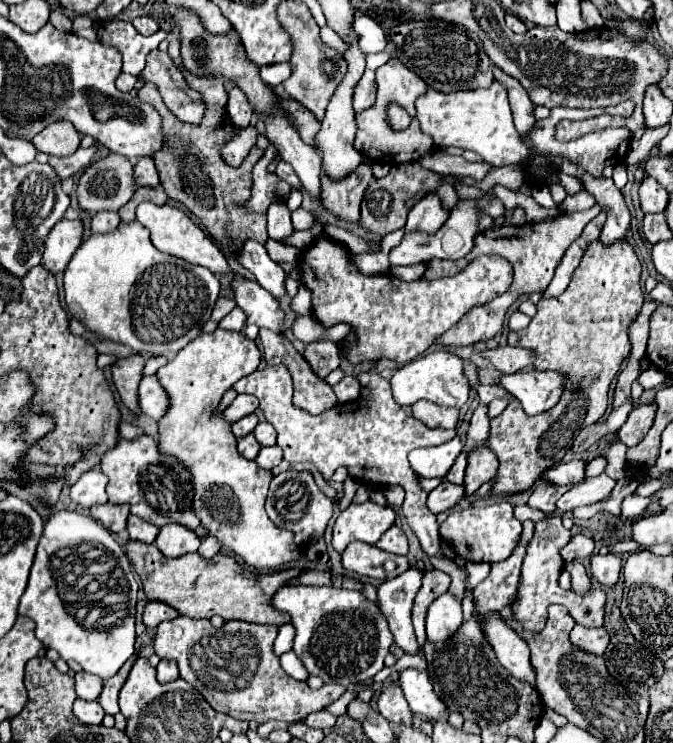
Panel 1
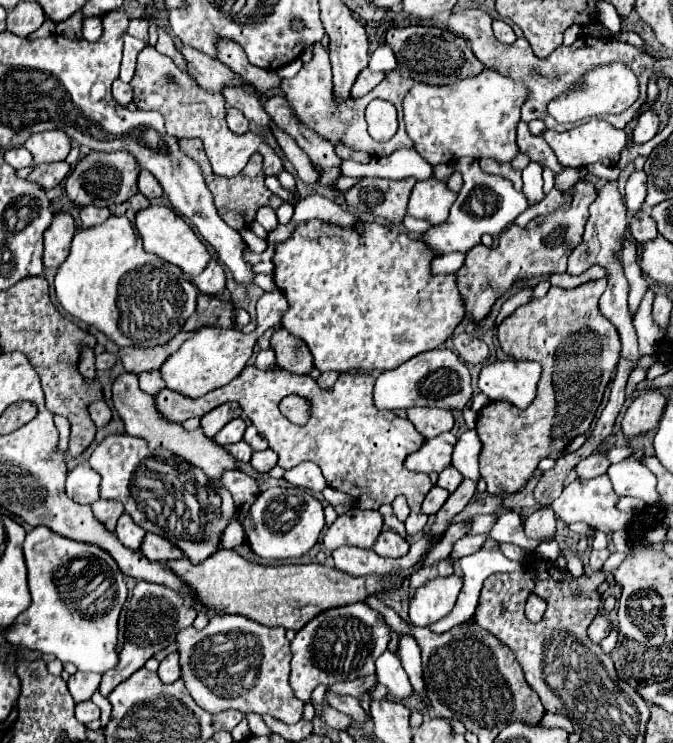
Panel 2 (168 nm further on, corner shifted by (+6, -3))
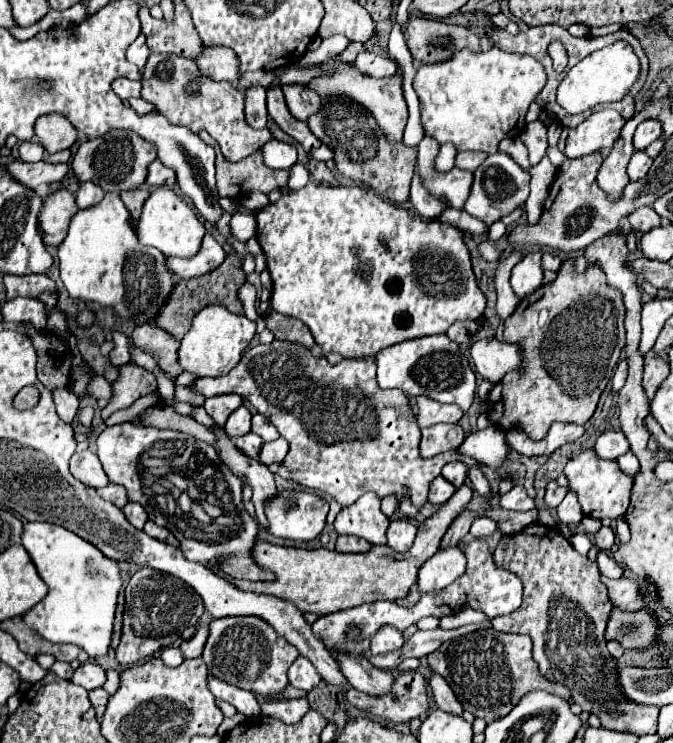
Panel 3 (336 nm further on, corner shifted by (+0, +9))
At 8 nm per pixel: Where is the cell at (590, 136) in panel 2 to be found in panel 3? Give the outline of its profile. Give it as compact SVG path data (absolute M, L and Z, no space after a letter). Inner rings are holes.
M611 108L594 112L577 128L567 130L563 154L567 158L581 158L593 152L601 152L605 148L609 150L619 138L623 126L625 120Z

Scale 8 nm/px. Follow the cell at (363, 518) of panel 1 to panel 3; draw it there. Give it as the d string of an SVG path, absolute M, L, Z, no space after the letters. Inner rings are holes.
M363 494L361 500L343 508L335 518L337 534L353 534L371 544L385 544L385 530L389 518L381 512L381 498L377 494Z

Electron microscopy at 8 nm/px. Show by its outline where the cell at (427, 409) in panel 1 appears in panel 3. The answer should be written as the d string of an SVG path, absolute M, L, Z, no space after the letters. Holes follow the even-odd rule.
M419 396L417 398L417 422L421 424L421 428L439 424L439 422L459 422L459 418L463 416L463 410L455 404L439 404L427 396Z

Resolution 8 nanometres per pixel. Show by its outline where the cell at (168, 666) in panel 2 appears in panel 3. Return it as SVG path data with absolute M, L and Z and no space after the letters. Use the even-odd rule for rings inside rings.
M207 620L197 628L197 632L195 632L195 636L193 636L191 640L187 640L187 642L183 642L183 644L179 646L181 652L183 652L183 658L187 660L187 658L197 658L197 656L201 656L205 640L207 640Z

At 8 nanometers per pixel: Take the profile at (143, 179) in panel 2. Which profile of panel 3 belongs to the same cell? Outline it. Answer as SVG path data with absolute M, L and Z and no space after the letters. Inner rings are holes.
M153 160L149 164L149 174L147 174L145 184L147 186L173 186L175 172L171 172L171 168L163 168L163 164L159 164L159 160Z

